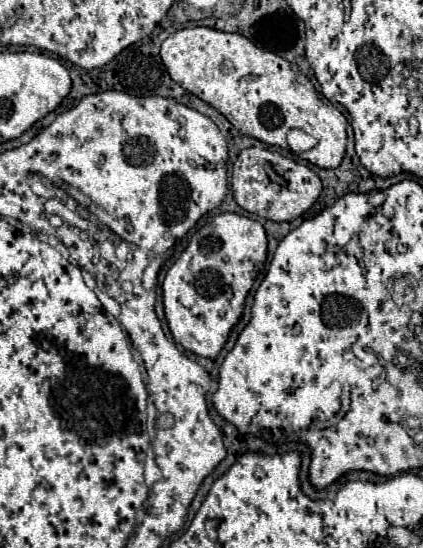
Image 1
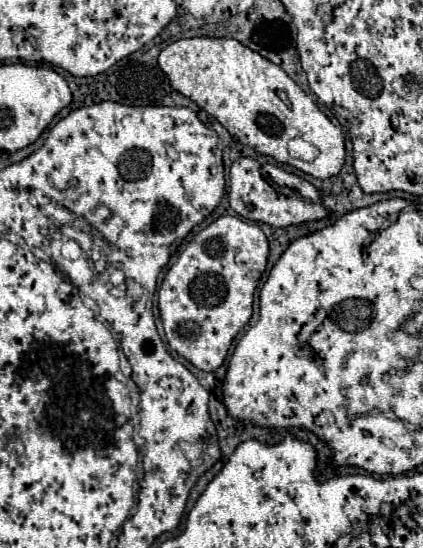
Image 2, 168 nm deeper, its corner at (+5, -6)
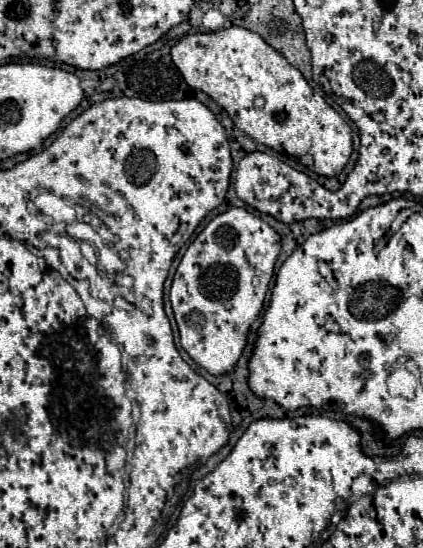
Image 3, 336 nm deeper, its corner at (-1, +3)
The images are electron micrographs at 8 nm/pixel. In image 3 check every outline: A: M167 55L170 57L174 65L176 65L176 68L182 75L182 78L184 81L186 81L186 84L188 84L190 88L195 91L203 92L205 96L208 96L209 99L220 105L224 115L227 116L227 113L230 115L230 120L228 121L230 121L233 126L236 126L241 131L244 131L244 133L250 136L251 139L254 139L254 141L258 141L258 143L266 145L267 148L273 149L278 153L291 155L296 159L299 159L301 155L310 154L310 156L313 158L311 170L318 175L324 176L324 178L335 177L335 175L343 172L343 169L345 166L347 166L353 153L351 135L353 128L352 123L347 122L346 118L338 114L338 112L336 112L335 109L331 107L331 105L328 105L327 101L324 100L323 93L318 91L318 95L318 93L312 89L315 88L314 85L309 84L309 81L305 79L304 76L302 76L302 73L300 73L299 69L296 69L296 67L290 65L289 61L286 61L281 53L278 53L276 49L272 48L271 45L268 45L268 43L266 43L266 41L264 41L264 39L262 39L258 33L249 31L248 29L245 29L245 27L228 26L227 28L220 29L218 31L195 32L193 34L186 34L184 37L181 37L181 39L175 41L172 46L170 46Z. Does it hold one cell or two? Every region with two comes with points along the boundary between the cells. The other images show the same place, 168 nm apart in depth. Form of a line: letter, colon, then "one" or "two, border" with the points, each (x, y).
A: one

